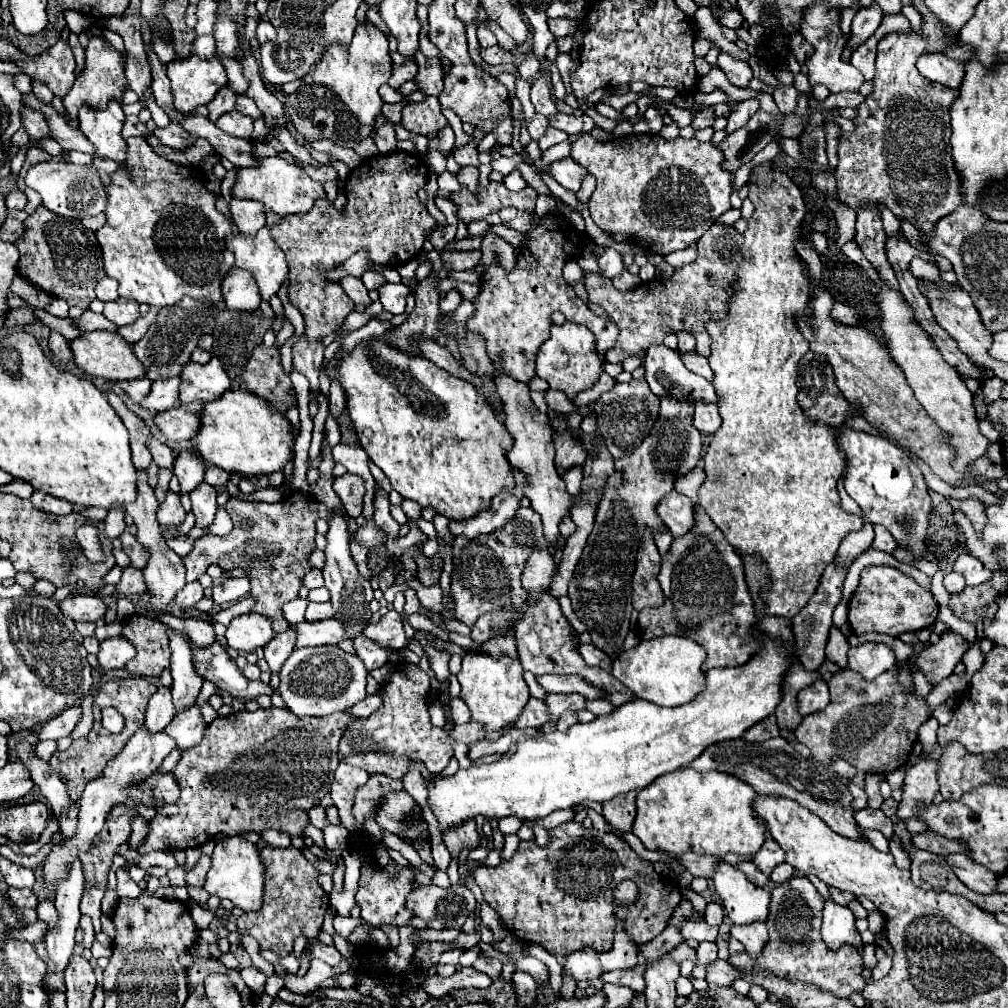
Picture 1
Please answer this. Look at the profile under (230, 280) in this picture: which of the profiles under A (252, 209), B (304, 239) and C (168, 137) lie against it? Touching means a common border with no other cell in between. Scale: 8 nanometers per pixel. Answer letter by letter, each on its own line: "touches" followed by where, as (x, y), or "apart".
A: apart
B: apart
C: apart

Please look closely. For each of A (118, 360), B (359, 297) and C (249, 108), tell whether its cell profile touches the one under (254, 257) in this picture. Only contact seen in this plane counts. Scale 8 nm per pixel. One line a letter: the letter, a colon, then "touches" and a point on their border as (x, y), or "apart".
A: apart
B: apart
C: apart

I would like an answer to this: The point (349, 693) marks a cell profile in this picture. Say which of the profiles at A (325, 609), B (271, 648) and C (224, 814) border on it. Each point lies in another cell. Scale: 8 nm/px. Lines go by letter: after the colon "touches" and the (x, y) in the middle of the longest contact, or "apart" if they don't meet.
A: apart
B: touches (286, 659)
C: touches (314, 716)

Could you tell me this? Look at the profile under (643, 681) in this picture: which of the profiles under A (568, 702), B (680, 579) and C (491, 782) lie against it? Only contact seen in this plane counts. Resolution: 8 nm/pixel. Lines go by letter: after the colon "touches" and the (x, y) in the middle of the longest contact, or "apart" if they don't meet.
A: apart
B: touches (687, 637)
C: touches (676, 705)

